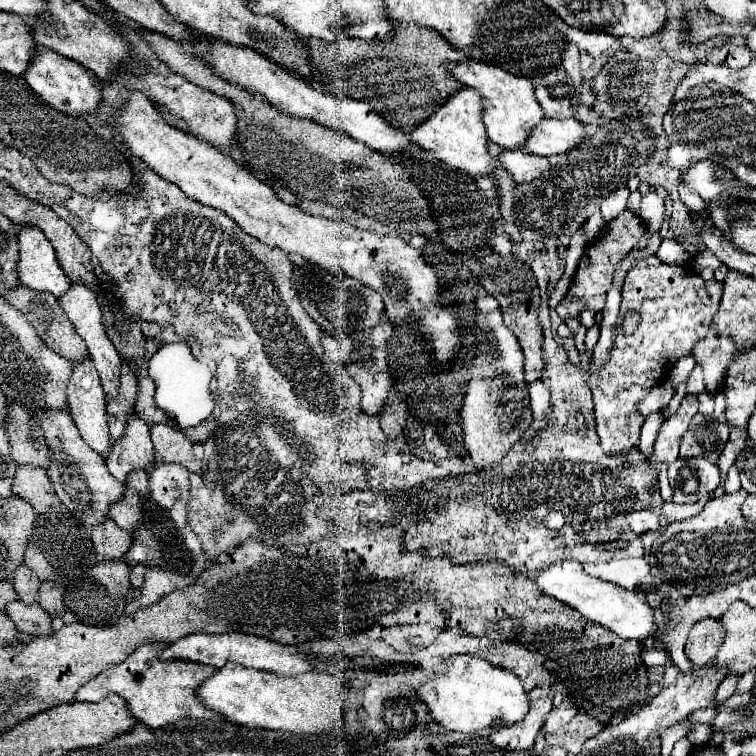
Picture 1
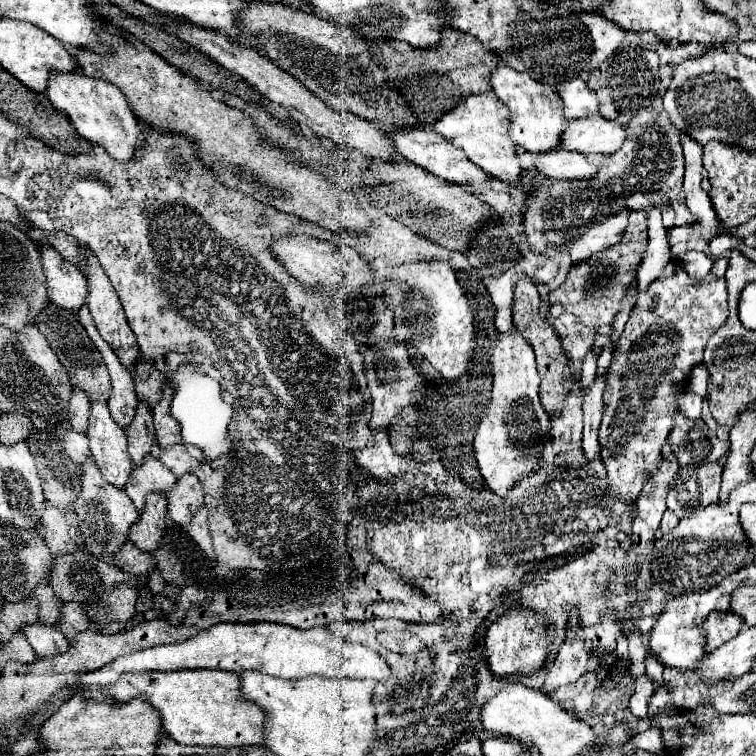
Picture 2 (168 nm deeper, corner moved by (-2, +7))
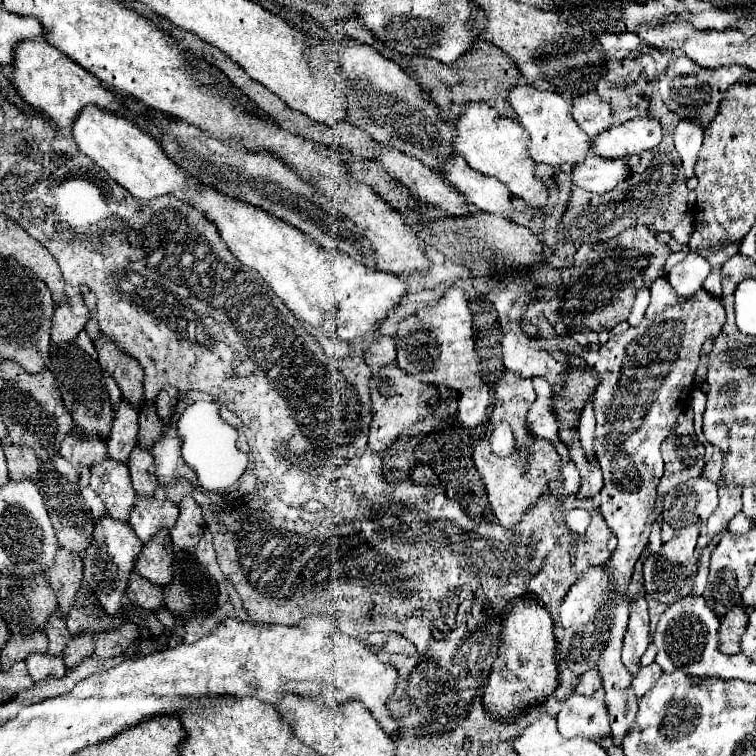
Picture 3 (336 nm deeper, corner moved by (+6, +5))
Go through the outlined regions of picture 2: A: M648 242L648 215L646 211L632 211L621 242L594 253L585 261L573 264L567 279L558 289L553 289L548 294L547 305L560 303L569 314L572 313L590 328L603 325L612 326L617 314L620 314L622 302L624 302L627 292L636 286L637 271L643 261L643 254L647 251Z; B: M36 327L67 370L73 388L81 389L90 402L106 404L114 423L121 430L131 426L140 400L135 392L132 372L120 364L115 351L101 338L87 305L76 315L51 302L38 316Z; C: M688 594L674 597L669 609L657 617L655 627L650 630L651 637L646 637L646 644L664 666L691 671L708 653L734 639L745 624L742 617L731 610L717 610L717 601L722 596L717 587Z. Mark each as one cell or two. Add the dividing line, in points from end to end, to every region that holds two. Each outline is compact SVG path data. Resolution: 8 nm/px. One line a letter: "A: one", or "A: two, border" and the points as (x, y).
A: one
B: two, border (77, 315), (80, 325), (98, 350), (108, 370), (111, 390), (107, 404)
C: two, border (716, 610), (703, 621), (702, 626), (706, 639), (705, 649), (708, 652)

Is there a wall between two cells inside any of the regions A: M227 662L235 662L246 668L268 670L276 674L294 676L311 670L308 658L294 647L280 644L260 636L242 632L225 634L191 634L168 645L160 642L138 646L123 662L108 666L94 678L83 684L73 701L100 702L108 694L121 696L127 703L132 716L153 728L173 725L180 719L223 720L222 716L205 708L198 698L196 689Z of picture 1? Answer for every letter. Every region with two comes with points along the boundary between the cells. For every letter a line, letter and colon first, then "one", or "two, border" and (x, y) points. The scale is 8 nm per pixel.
A: two, border (169, 645), (160, 656), (162, 658), (190, 659), (212, 665), (216, 668)

